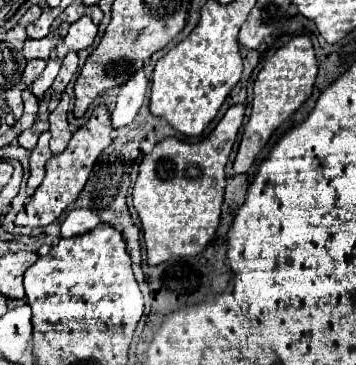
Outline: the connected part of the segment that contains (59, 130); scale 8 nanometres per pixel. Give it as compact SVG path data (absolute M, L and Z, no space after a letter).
M65 94L59 102L59 106L49 114L49 132L51 136L51 152L53 154L61 154L71 138L71 130L69 130L69 122L67 122L67 104L69 104L69 96Z

